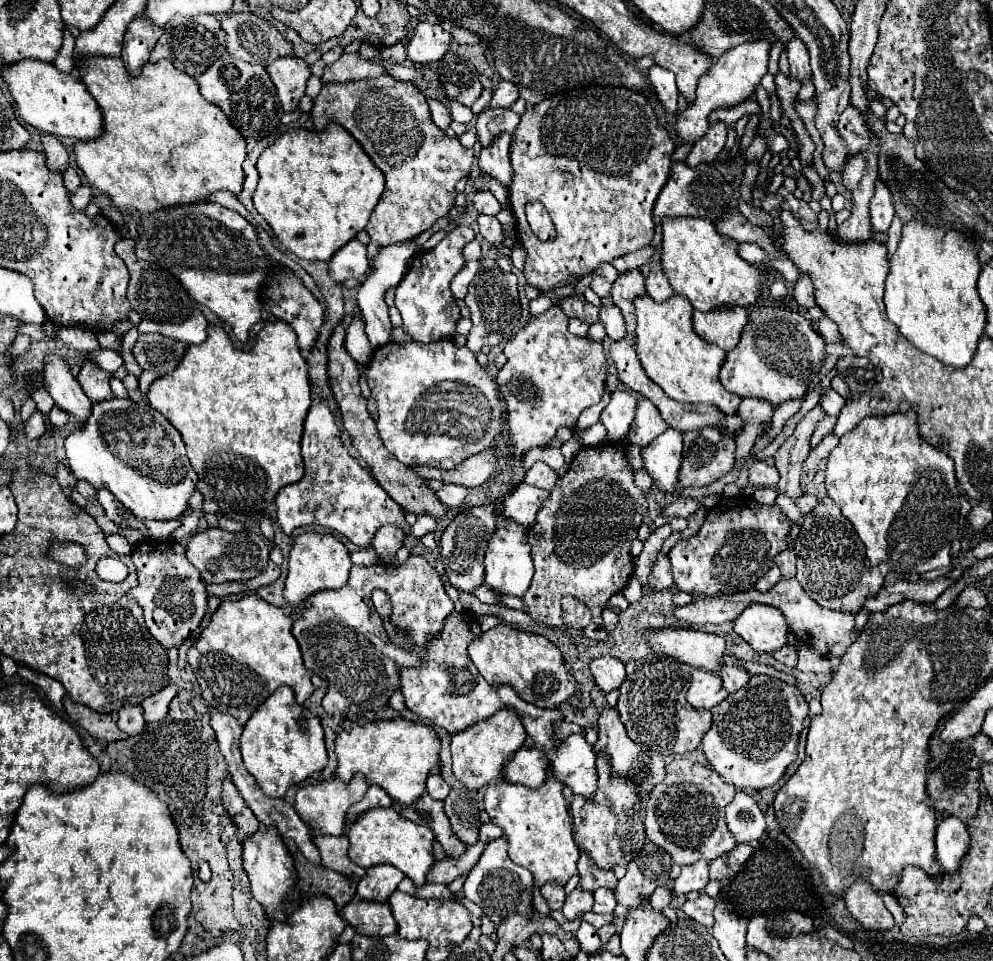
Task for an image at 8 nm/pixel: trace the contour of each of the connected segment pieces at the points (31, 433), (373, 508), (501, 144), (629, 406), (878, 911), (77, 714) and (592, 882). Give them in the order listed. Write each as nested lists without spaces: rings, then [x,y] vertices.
[[[35,410],[35,414],[27,422],[23,422],[23,430],[25,430],[25,434],[27,434],[29,440],[39,440],[45,434],[43,414],[39,410]]]
[[[313,398],[309,414],[305,418],[305,432],[301,440],[301,454],[305,460],[305,476],[301,482],[283,488],[277,498],[277,522],[289,536],[299,526],[319,524],[341,536],[349,538],[359,548],[367,548],[375,530],[383,524],[393,524],[411,534],[411,526],[405,522],[405,510],[389,498],[389,494],[375,482],[375,478],[349,454],[341,440],[341,430],[335,424],[335,414],[319,398]]]
[[[501,132],[495,138],[495,142],[485,146],[479,154],[479,168],[485,174],[493,176],[503,186],[509,186],[511,174],[513,174],[511,164],[509,164],[509,142],[511,142],[511,134]]]
[[[615,390],[611,394],[611,402],[601,412],[601,422],[607,428],[607,440],[619,442],[627,438],[629,426],[635,416],[637,398],[625,390]]]
[[[865,880],[855,882],[851,890],[847,890],[843,900],[849,914],[861,928],[871,932],[883,932],[893,928],[895,920],[891,912],[885,908],[881,896],[875,890],[871,890],[871,886],[867,886]]]
[[[65,696],[63,704],[69,718],[75,720],[81,728],[85,728],[95,740],[117,742],[127,738],[127,734],[117,728],[117,714],[95,714],[91,708],[83,704],[75,704],[69,696]]]
[[[581,852],[577,870],[579,870],[579,888],[581,890],[587,890],[593,894],[593,890],[597,890],[597,888],[609,888],[615,892],[615,888],[617,888],[615,874],[611,870],[597,868],[585,852]]]

